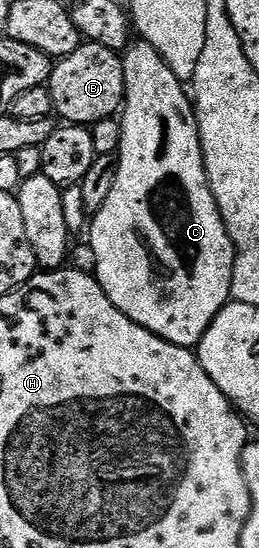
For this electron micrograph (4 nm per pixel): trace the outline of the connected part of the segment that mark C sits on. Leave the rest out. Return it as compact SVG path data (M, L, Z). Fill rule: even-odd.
M140 38L134 39L126 47L121 56L121 65L125 75L125 103L119 116L121 146L119 155L116 157L115 186L111 186L111 194L107 194L107 202L103 202L103 206L97 212L92 213L91 223L87 228L89 248L93 251L93 264L97 267L95 275L102 290L107 294L107 298L124 316L131 318L147 331L163 337L168 344L178 344L181 348L192 349L201 343L203 334L209 329L211 322L223 311L225 305L230 303L233 295L233 267L237 251L233 245L233 239L229 236L228 230L225 229L225 223L219 214L215 198L211 194L211 186L207 182L207 170L199 138L197 114L186 85L170 70L167 62L163 62L163 58L157 53L155 46L151 46L146 40Z

